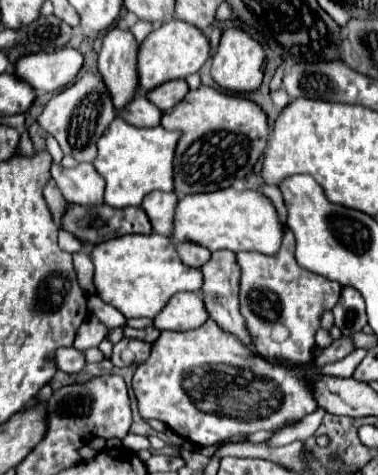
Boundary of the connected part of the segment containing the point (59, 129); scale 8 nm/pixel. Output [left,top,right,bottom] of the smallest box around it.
[38,73,116,163]

